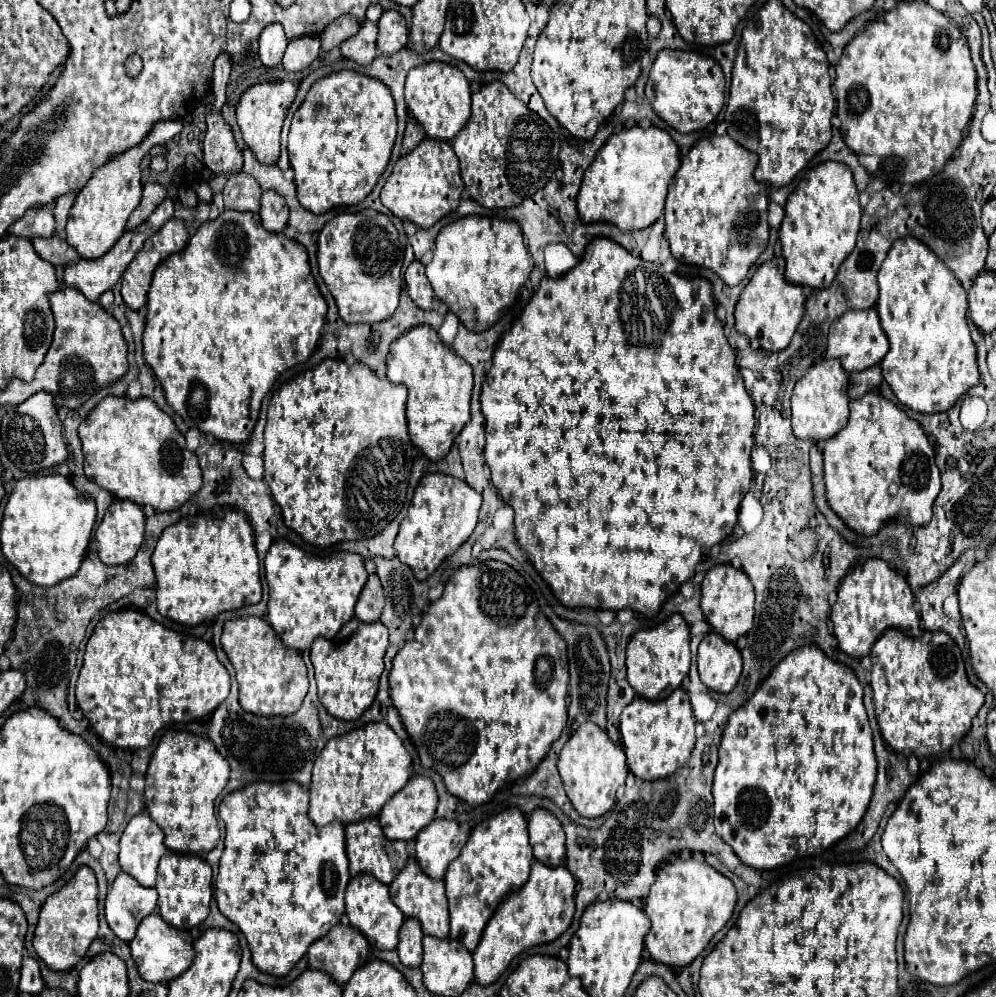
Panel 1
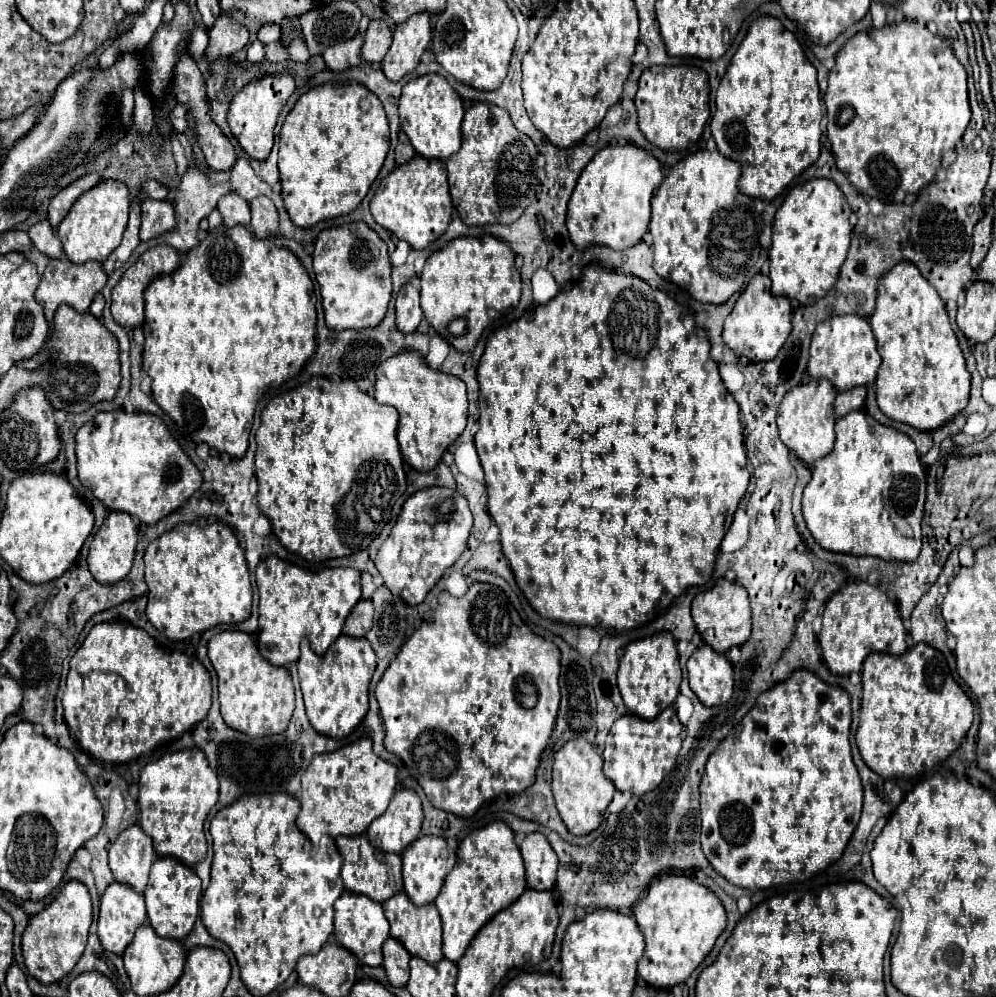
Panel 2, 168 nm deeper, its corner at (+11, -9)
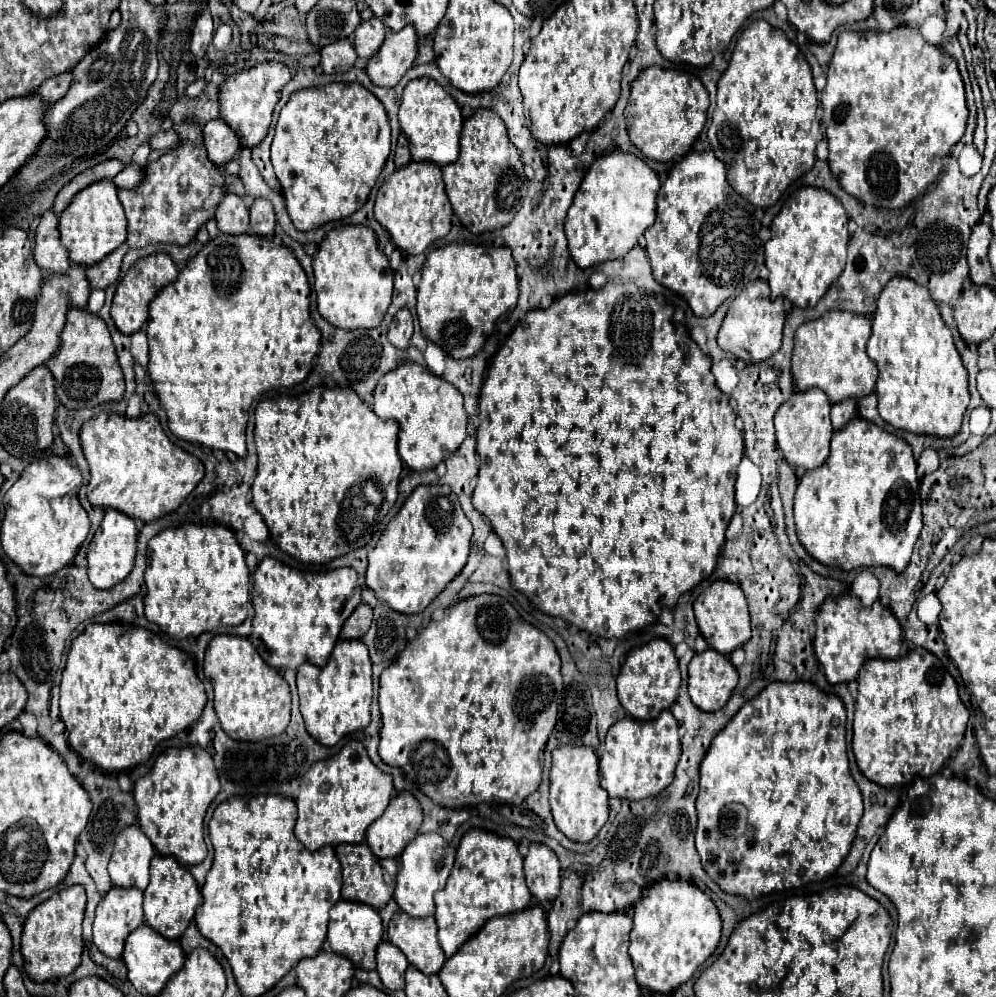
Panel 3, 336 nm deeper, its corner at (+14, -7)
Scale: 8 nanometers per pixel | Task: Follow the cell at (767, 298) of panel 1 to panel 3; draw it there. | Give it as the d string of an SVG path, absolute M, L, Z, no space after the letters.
M754 279L746 283L746 287L740 291L740 295L732 301L724 323L718 331L718 347L732 353L738 359L744 359L746 363L760 363L768 357L772 357L780 345L782 345L782 329L784 329L784 299L770 299L768 283L762 279Z

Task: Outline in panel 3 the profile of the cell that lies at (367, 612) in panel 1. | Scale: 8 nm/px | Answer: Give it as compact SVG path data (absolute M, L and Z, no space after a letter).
M360 603L354 613L346 619L342 631L340 631L340 639L360 639L372 621L372 607L366 603Z

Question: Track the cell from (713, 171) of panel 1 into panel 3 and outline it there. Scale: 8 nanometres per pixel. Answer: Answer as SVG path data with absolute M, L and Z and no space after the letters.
M688 153L668 173L656 199L656 221L644 233L646 253L652 263L654 279L682 295L696 315L712 315L728 297L740 293L756 263L758 221L754 207L744 201L726 179L728 167L712 153Z

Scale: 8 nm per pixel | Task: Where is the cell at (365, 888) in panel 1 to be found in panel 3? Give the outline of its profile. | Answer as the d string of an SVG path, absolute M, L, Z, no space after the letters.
M338 901L330 909L330 923L328 923L328 945L332 951L338 951L340 955L346 955L356 967L360 969L374 969L376 967L376 947L382 941L384 925L380 913L358 901Z

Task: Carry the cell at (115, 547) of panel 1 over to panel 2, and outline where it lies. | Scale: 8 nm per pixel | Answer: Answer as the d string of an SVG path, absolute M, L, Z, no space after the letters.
M111 511L89 545L87 563L89 563L91 575L103 585L113 585L113 583L125 579L131 565L133 565L135 547L137 547L137 525L135 525L133 517L129 517L127 513Z

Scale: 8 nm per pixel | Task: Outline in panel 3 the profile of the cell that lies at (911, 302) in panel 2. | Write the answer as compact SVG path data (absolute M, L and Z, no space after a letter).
M894 277L886 283L878 297L878 305L872 317L872 337L868 341L868 355L878 365L878 411L884 421L888 421L896 429L912 431L918 435L936 435L936 437L952 437L960 431L962 415L970 403L968 395L968 375L962 365L962 359L954 347L954 339L950 329L946 327L938 305L932 301L930 291L908 279Z

